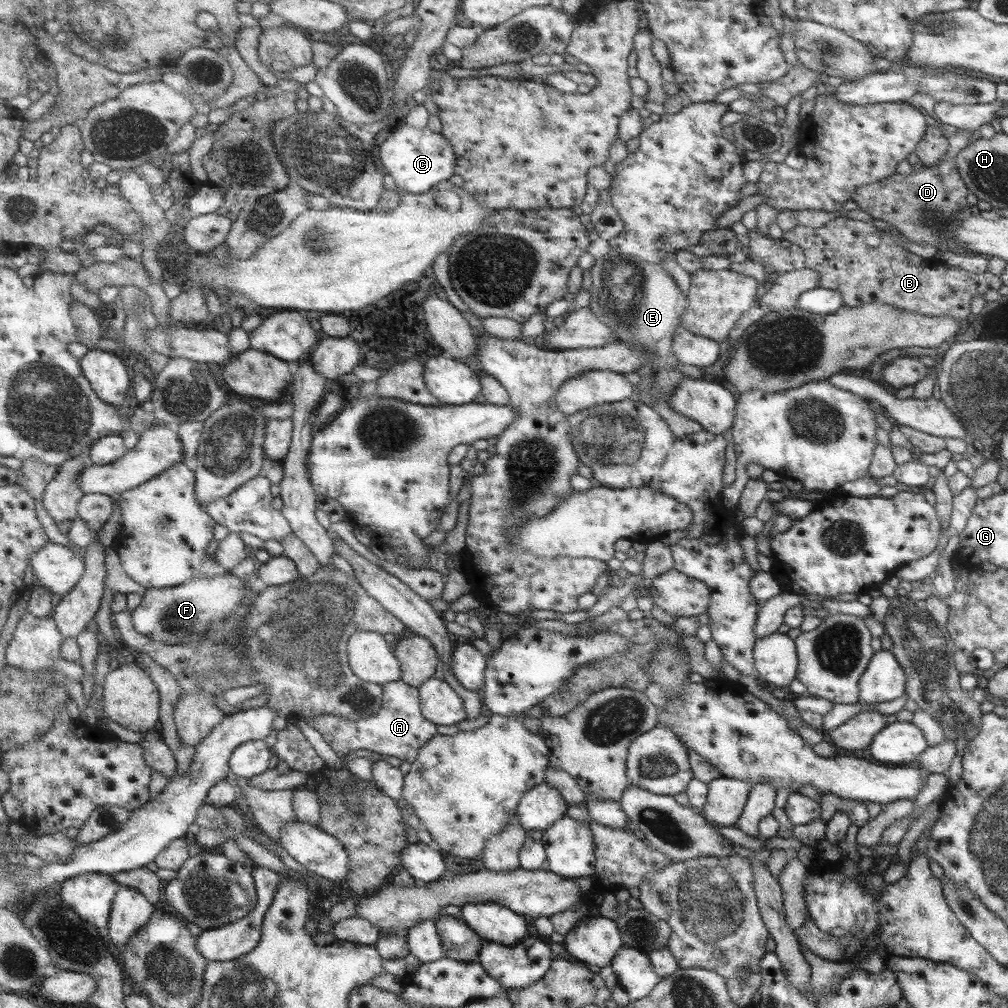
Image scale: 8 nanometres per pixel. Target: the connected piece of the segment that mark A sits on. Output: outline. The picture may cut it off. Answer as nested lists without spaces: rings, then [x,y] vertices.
[[[404,679],[385,686],[384,706],[378,714],[370,718],[345,719],[340,715],[323,714],[312,718],[311,726],[317,729],[333,750],[341,757],[348,756],[354,750],[372,750],[386,756],[396,756],[402,761],[415,763],[421,750],[436,738],[438,723],[426,718],[421,705],[421,690]]]

